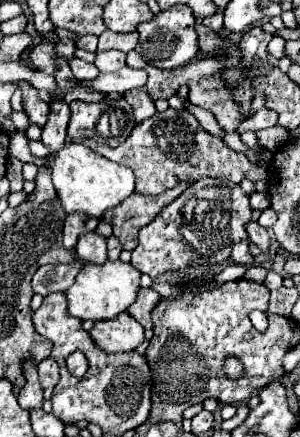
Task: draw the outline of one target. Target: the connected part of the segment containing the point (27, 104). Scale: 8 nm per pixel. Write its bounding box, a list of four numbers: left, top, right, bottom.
[18,81,48,127]

